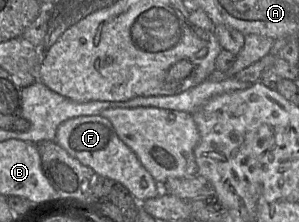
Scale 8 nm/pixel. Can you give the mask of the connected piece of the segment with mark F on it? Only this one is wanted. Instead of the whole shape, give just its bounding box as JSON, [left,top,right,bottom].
[55,115,163,202]

